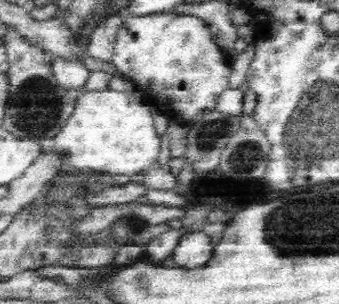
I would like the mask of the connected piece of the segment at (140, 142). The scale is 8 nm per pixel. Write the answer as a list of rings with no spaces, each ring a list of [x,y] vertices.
[[[107,87],[81,91],[73,96],[72,103],[70,117],[54,134],[54,146],[65,154],[65,164],[135,177],[155,166],[161,154],[161,139],[155,126],[151,101],[145,98],[140,89],[125,92]]]

